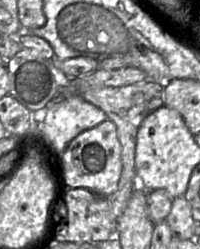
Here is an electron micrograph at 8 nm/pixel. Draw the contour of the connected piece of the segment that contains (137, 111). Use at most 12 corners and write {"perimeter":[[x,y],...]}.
{"perimeter":[[154,80],[89,90],[82,98],[117,129],[118,187],[136,180],[138,128],[164,105]]}

